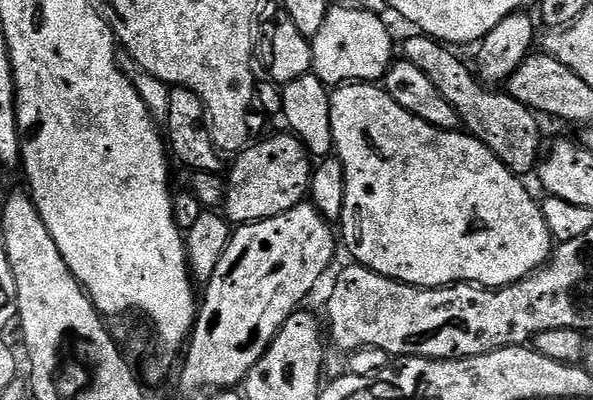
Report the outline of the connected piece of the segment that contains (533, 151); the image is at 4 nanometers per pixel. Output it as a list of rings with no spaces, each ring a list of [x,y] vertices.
[[[412,34],[404,44],[403,59],[409,60],[430,82],[434,82],[434,87],[450,106],[458,114],[463,131],[475,140],[481,140],[482,143],[490,149],[499,160],[508,167],[508,169],[517,176],[527,177],[527,172],[537,167],[538,161],[542,156],[542,147],[540,148],[540,124],[537,113],[522,106],[510,95],[501,94],[493,90],[489,85],[481,84],[474,75],[473,69],[468,68],[455,56],[453,49],[449,45],[434,40],[430,36],[423,34]]]

